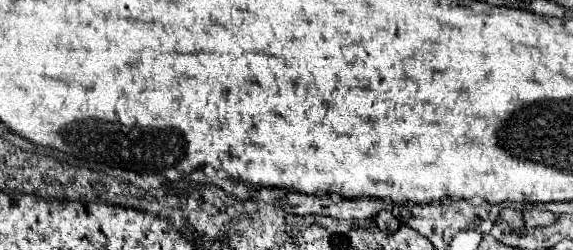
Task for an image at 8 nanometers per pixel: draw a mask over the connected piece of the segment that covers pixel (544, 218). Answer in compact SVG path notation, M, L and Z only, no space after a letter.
M525 210L525 228L539 228L539 226L549 226L557 220L553 212L539 212L539 210Z

